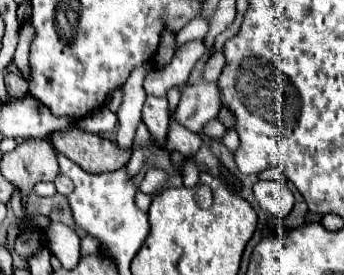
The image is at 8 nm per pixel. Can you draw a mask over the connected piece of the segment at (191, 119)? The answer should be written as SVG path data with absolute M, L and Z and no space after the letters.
M201 79L195 85L183 87L179 107L175 111L175 119L189 131L199 133L209 119L217 117L219 109L221 109L221 99L219 99L217 83L209 83Z

